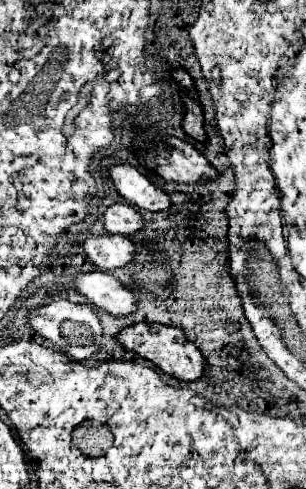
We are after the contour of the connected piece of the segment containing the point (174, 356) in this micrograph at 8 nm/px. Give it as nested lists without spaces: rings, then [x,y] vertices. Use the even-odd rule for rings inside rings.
[[[140,322],[140,324],[132,324],[122,328],[116,336],[114,336],[126,350],[132,350],[136,354],[140,354],[146,360],[152,360],[162,372],[176,376],[178,380],[198,380],[204,372],[204,358],[200,354],[200,350],[184,340],[184,332],[176,326],[164,326],[164,324],[150,324],[150,322]]]

